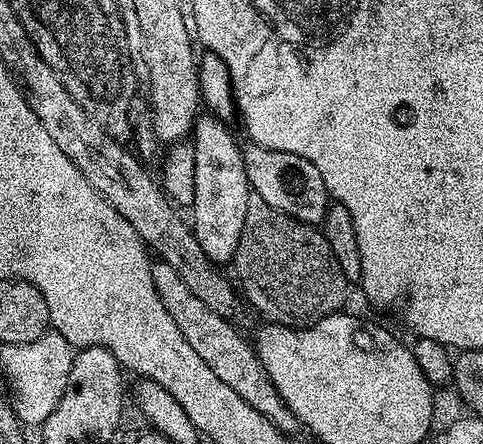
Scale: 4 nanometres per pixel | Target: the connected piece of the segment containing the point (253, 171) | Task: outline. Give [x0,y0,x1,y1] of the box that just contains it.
[243,143,331,225]

